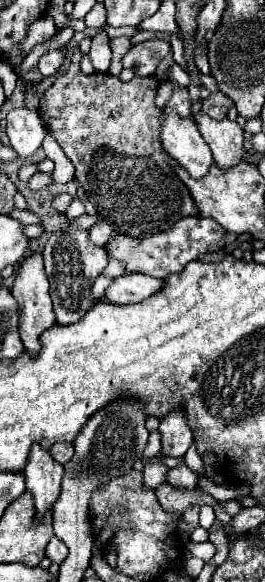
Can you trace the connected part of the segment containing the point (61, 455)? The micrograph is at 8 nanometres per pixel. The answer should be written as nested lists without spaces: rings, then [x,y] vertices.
[[[64,442],[64,444],[56,444],[56,446],[50,448],[50,454],[52,454],[52,458],[54,458],[56,462],[66,464],[66,462],[74,456],[74,446],[68,444],[68,442]]]

